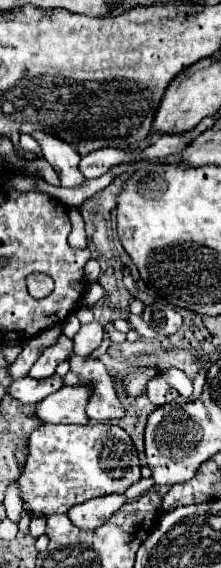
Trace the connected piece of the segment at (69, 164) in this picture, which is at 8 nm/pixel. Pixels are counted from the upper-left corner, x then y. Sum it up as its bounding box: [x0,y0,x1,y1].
[35,133,87,187]

